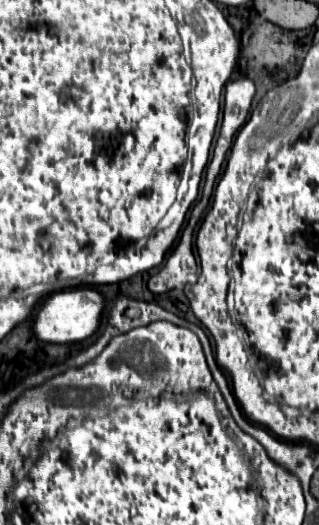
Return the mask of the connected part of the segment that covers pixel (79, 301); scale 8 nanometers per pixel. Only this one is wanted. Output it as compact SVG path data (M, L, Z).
M90 288L62 290L62 292L52 294L46 302L40 304L40 308L34 314L32 332L42 342L52 342L52 344L80 342L96 332L102 310L104 310L104 298L96 290L90 290Z

